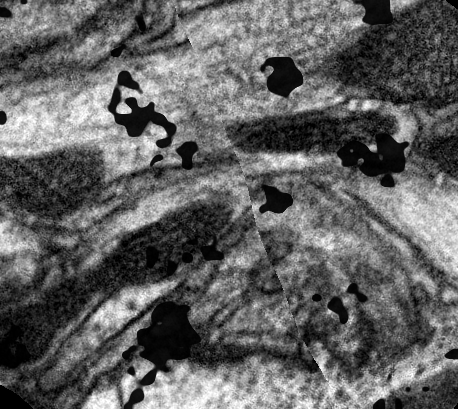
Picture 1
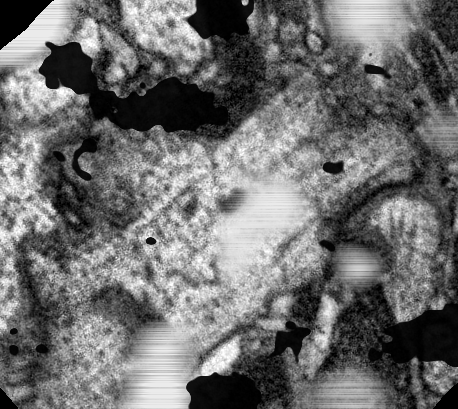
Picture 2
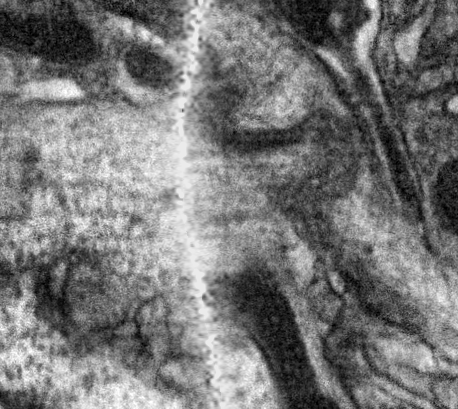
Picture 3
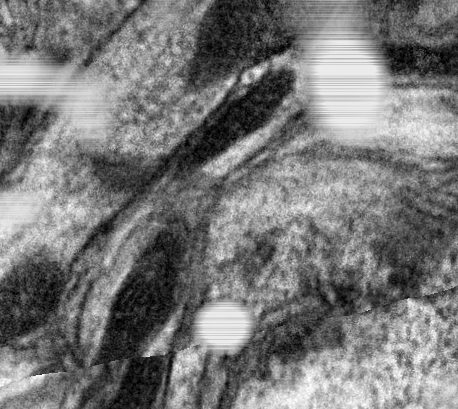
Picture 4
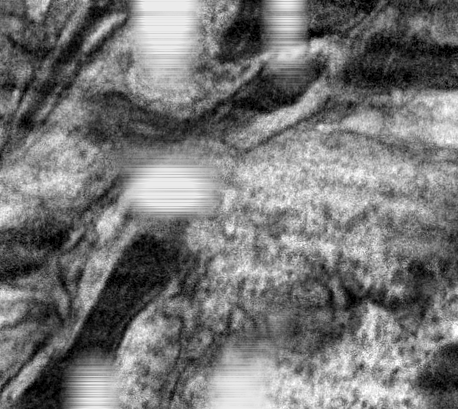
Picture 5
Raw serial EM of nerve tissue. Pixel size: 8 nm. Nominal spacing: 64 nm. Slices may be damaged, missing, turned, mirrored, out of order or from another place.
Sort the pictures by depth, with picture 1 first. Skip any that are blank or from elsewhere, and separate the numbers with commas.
1, 4, 5, 3, 2

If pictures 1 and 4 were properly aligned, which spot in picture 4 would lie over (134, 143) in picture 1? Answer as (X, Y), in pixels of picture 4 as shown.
(67, 219)

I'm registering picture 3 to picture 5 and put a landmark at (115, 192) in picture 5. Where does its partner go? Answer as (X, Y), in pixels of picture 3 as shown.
(299, 226)

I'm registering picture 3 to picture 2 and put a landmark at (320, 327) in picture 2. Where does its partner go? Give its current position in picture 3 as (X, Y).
(151, 44)

